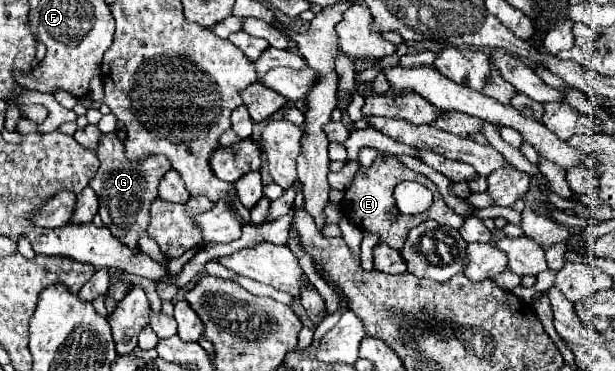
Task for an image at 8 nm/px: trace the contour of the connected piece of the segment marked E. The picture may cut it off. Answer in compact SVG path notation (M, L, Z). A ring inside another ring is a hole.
M382 154L382 156L378 156L378 158L372 162L370 168L366 168L366 170L360 168L360 170L356 172L354 182L352 182L350 188L344 192L344 200L342 200L342 204L340 204L340 210L342 210L342 214L344 214L350 222L354 222L356 226L360 226L364 232L378 234L378 236L380 236L380 242L388 244L388 246L394 248L394 250L400 250L400 248L404 246L406 234L408 234L414 226L418 226L420 222L424 222L424 220L428 220L428 218L434 218L434 220L440 222L442 226L450 226L450 228L460 228L460 226L464 224L464 218L462 218L460 214L456 214L452 208L446 206L442 194L438 192L438 188L436 188L436 184L434 184L432 180L428 180L428 178L422 176L422 174L412 172L410 168L406 168L404 164L400 164L392 154ZM402 180L414 180L414 182L424 184L428 190L432 190L432 194L434 194L434 204L432 204L426 212L422 212L422 214L418 214L418 216L404 216L404 214L400 214L398 208L394 206L392 192L394 192L396 184L402 182Z

